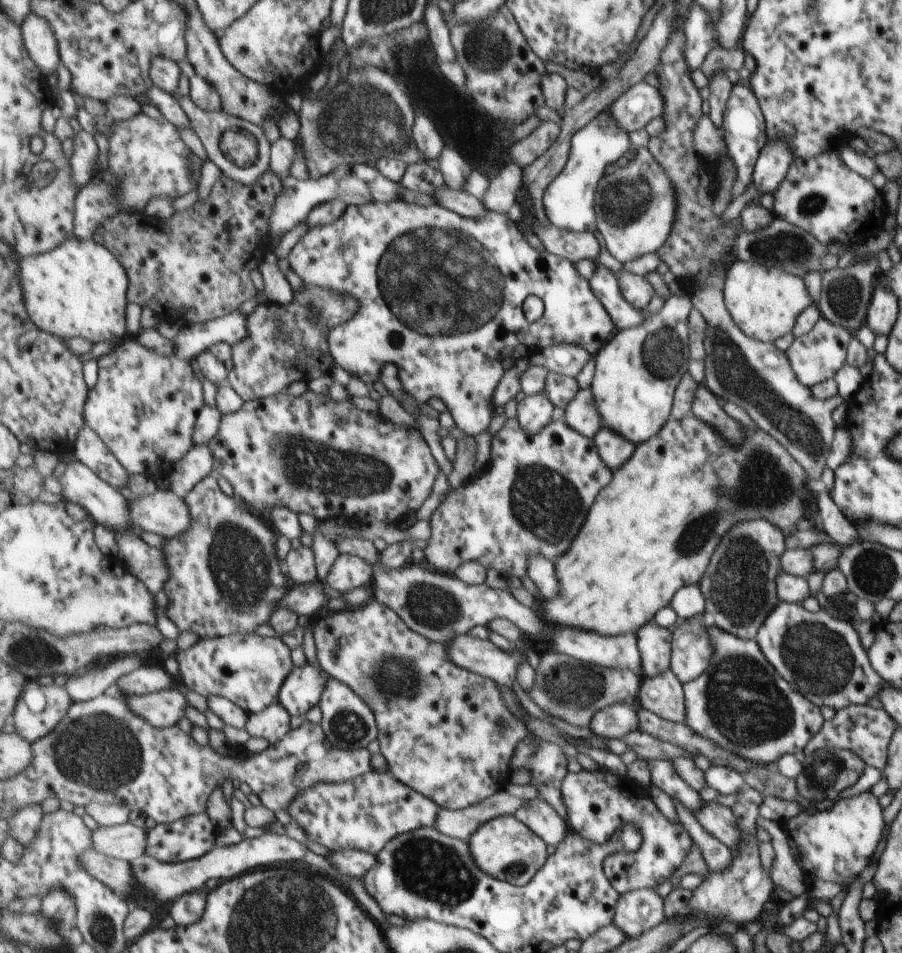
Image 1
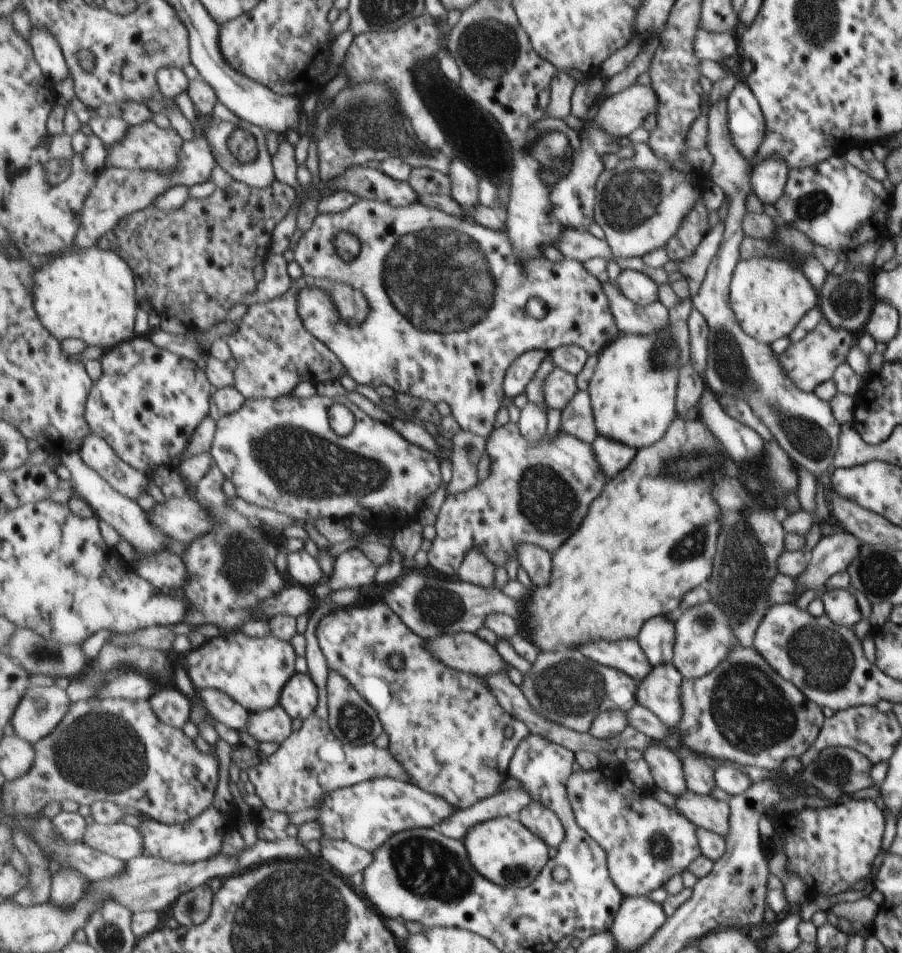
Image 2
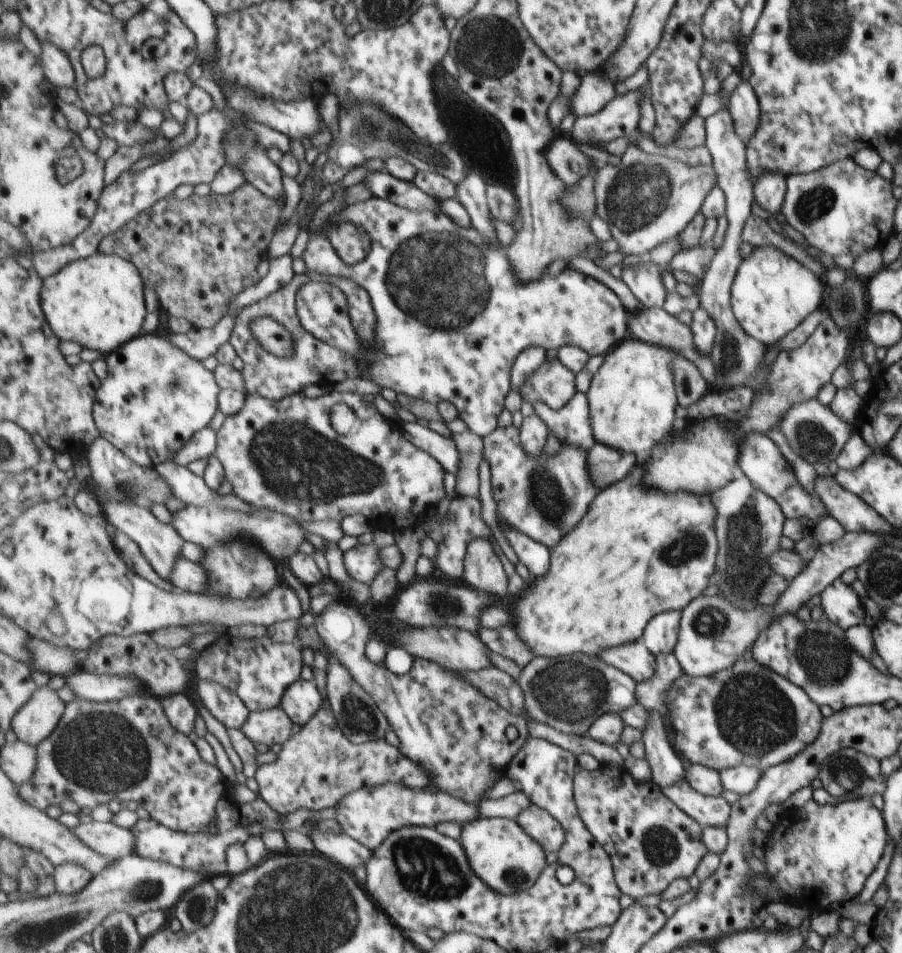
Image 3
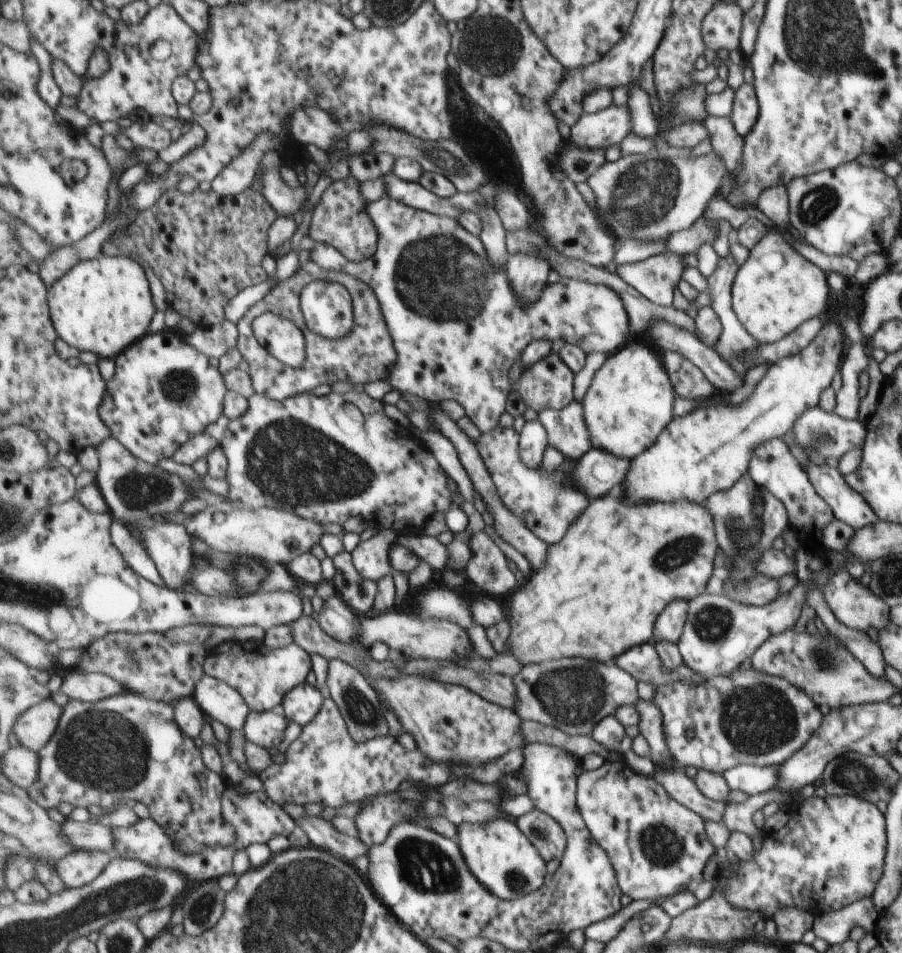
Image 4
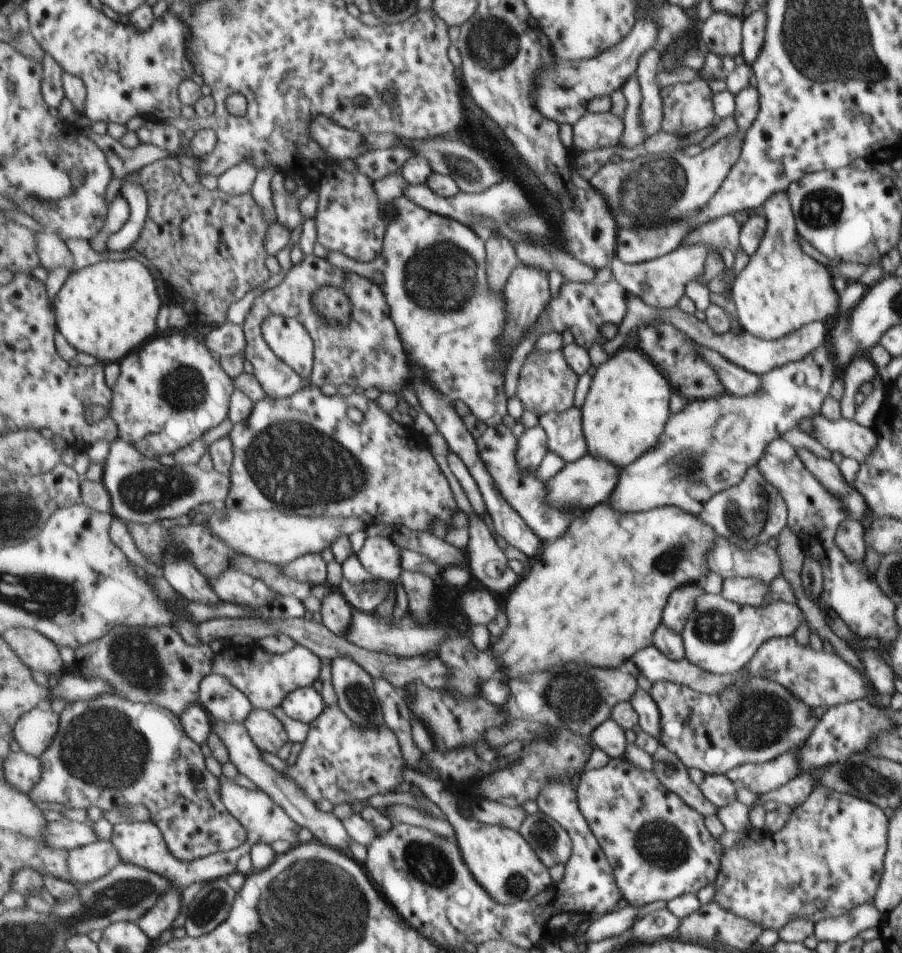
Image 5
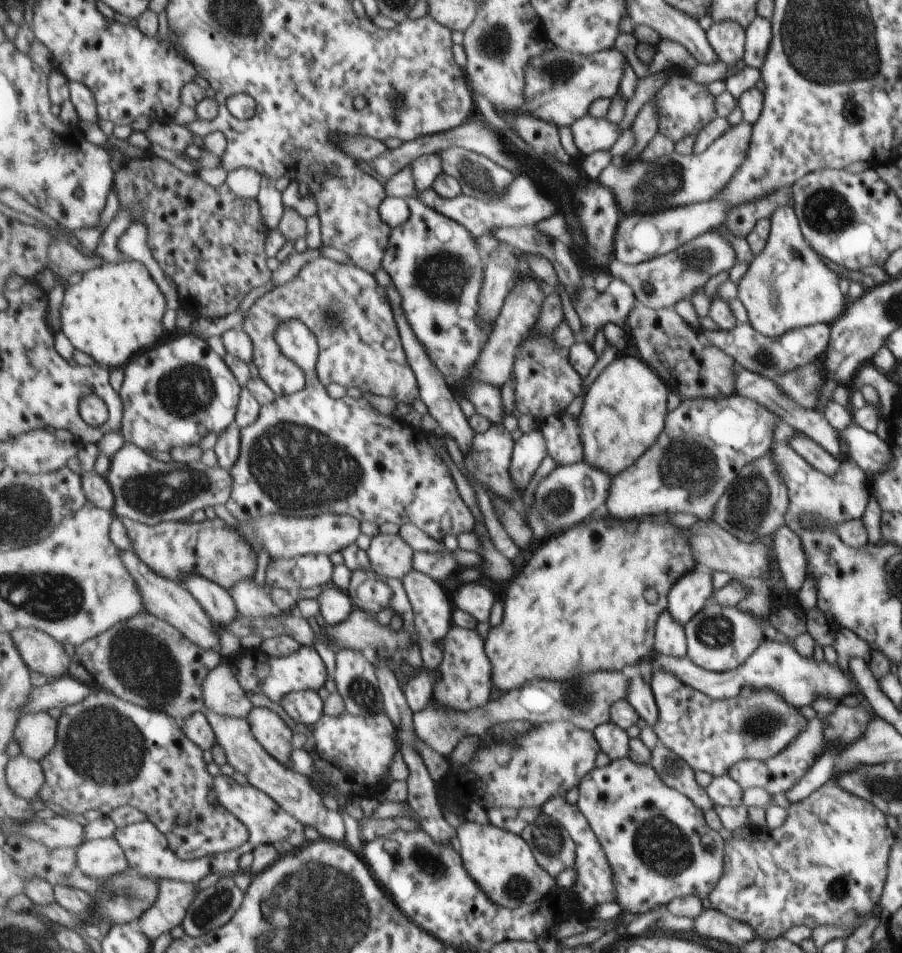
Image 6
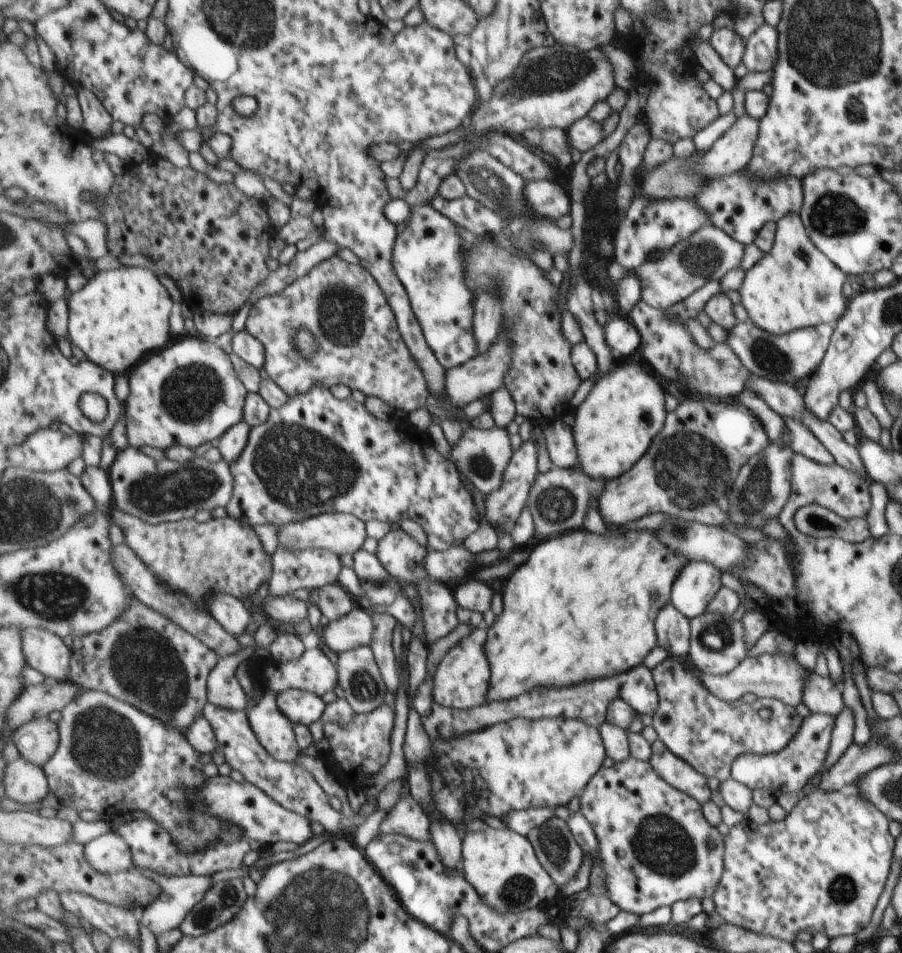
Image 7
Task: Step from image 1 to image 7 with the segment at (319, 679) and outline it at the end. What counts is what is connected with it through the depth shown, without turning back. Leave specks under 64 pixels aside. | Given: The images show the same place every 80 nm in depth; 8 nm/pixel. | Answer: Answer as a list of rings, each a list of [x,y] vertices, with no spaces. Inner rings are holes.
[[[289,689],[276,695],[280,711],[295,724],[309,726],[322,720],[326,704],[319,695],[301,689]]]

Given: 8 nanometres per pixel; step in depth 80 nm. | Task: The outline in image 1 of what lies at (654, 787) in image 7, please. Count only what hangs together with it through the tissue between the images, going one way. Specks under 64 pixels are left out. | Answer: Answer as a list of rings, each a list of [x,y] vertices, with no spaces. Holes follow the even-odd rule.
[[[600,768],[569,773],[562,784],[562,796],[570,821],[581,836],[600,845],[607,844],[615,835],[621,838],[623,851],[604,860],[605,872],[621,895],[653,889],[671,876],[690,851],[692,839],[684,825],[667,820],[651,801],[646,787],[639,788],[629,780],[617,782],[616,774]]]

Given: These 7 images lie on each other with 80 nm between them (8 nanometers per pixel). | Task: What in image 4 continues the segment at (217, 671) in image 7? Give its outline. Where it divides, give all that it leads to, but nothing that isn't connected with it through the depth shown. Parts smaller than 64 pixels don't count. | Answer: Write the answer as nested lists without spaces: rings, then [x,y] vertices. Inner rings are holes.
[[[207,674],[196,686],[193,699],[204,710],[209,720],[222,722],[231,731],[243,732],[252,711],[245,697],[236,688]]]

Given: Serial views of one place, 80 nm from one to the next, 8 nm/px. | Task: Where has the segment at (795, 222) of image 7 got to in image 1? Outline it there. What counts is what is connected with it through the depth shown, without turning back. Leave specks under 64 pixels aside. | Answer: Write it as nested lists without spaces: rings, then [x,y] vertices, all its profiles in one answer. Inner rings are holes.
[[[767,141],[758,152],[752,168],[751,183],[757,194],[773,196],[776,188],[783,182],[792,160],[792,152],[787,145],[780,141]],[[734,259],[726,270],[722,295],[734,325],[745,336],[766,343],[791,332],[800,312],[813,304],[804,278],[777,267]]]

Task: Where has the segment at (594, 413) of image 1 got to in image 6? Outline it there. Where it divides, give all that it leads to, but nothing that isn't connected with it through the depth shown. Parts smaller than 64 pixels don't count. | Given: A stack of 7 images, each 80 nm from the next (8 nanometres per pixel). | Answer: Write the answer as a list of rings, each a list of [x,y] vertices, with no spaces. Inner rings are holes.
[[[566,415],[550,417],[541,429],[546,438],[548,454],[559,465],[572,465],[584,461],[584,446],[581,442],[578,420]]]

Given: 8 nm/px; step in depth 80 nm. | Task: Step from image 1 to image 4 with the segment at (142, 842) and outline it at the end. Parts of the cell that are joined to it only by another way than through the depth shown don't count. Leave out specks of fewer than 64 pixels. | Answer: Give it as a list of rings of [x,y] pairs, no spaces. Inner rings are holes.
[[[65,819],[62,823],[62,831],[72,848],[101,849],[115,854],[116,840],[111,826],[102,826],[93,819],[83,823]]]

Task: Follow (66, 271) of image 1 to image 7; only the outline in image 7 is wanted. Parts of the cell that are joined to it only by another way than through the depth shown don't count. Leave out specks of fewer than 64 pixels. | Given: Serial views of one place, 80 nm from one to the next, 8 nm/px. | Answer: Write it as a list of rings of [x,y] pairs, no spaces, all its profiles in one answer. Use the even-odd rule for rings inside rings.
[[[141,267],[98,271],[81,290],[69,294],[68,329],[73,344],[115,375],[129,374],[149,354],[164,349],[173,335],[171,313],[176,302],[160,277]]]

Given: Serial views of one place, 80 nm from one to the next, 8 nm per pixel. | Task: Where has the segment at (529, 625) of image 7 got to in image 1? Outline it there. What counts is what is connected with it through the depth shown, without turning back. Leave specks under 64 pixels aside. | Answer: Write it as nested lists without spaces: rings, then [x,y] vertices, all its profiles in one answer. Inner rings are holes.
[[[687,414],[682,419],[669,419],[655,436],[652,436],[647,442],[641,443],[635,449],[631,460],[626,462],[623,468],[614,471],[615,476],[612,482],[597,495],[596,502],[593,503],[593,508],[589,512],[587,524],[579,532],[577,540],[573,542],[573,548],[569,548],[569,552],[565,552],[565,556],[561,556],[561,560],[557,560],[557,578],[563,584],[563,590],[561,590],[563,598],[557,596],[555,600],[549,600],[543,606],[538,603],[537,610],[545,618],[546,622],[559,627],[577,629],[578,631],[591,630],[591,632],[599,632],[599,634],[610,637],[629,633],[637,634],[641,627],[653,620],[653,615],[657,610],[668,606],[669,602],[671,602],[671,596],[681,586],[700,582],[705,570],[707,570],[707,564],[711,562],[711,554],[713,554],[713,550],[715,550],[715,546],[719,542],[717,538],[723,532],[727,532],[729,526],[735,526],[735,522],[739,523],[739,520],[765,519],[783,532],[787,532],[787,530],[794,531],[799,526],[805,527],[805,520],[808,520],[806,504],[811,500],[808,494],[811,490],[809,490],[809,484],[807,484],[806,472],[796,463],[796,460],[789,456],[789,453],[785,454],[785,448],[774,438],[771,438],[769,433],[763,432],[761,429],[755,432],[745,429],[745,432],[746,439],[742,441],[741,445],[733,447],[711,426],[705,424],[704,421],[700,421],[693,414]],[[777,452],[781,452],[781,456],[777,456]],[[719,484],[723,486],[725,494],[717,494]],[[675,550],[677,550],[677,556],[675,556]]]

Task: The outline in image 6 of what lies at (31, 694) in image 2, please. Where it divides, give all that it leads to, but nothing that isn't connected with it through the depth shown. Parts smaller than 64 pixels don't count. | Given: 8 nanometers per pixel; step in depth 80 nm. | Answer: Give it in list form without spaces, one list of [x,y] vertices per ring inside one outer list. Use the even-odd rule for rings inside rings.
[[[47,712],[25,713],[17,724],[14,739],[25,755],[42,761],[56,747],[58,732],[58,720]]]

